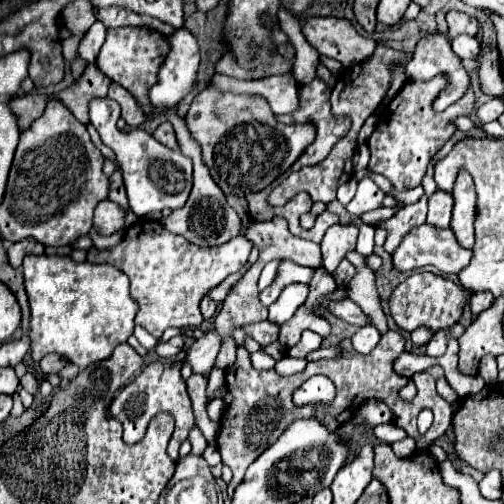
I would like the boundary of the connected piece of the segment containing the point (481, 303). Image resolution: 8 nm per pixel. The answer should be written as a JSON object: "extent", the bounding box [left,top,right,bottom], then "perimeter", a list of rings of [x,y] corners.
{"extent":[469,292,493,316],"perimeter":[[[475,292],[475,294],[471,294],[471,298],[469,298],[469,308],[471,308],[471,312],[473,312],[473,316],[477,316],[479,312],[483,312],[483,310],[487,310],[491,304],[493,304],[493,296],[491,296],[491,292]]]}

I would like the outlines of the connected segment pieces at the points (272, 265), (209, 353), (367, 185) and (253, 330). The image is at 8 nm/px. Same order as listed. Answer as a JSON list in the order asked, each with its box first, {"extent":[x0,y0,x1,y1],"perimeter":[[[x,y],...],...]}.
[{"extent":[257,260,279,291],"perimeter":[[[273,260],[263,268],[257,283],[260,291],[263,291],[263,288],[267,288],[273,282],[277,274],[277,266],[279,266],[279,260]]]},{"extent":[185,328,223,378],"perimeter":[[[211,328],[199,340],[193,342],[193,346],[187,350],[185,360],[191,364],[195,374],[201,374],[205,378],[209,376],[213,362],[221,350],[221,344],[223,344],[223,336],[215,328]]]},{"extent":[345,178,385,216],"perimeter":[[[361,178],[359,184],[357,184],[357,194],[355,198],[345,206],[349,214],[355,214],[355,216],[361,216],[369,210],[375,210],[375,208],[381,208],[381,202],[383,202],[385,194],[377,188],[377,184],[371,180],[371,178]]]},{"extent":[233,320,279,346],"perimeter":[[[263,320],[263,322],[239,326],[239,328],[235,328],[233,334],[235,334],[233,340],[235,340],[237,346],[241,346],[247,336],[253,338],[253,340],[257,340],[261,346],[265,346],[265,344],[271,344],[271,342],[275,342],[279,338],[279,324]]]}]

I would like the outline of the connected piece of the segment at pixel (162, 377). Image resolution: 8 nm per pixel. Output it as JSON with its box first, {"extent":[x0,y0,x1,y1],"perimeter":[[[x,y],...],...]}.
{"extent":[109,360,195,460],"perimeter":[[[155,360],[155,362],[147,364],[143,368],[143,372],[133,382],[129,382],[125,388],[119,390],[119,394],[115,396],[115,400],[109,408],[109,414],[123,424],[123,442],[135,444],[135,442],[139,442],[139,438],[145,436],[149,420],[161,410],[171,412],[175,416],[175,432],[169,440],[167,452],[169,452],[171,460],[177,460],[179,458],[179,446],[187,438],[187,432],[191,430],[191,424],[195,422],[191,400],[187,394],[187,386],[185,386],[185,380],[181,378],[181,360],[177,360],[177,362]]]}

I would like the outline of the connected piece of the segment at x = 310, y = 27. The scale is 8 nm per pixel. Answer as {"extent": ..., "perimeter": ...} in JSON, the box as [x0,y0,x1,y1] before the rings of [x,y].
{"extent":[301,18,375,66],"perimeter":[[[305,18],[301,32],[319,54],[331,56],[343,66],[359,64],[375,48],[375,40],[363,38],[345,18]]]}

